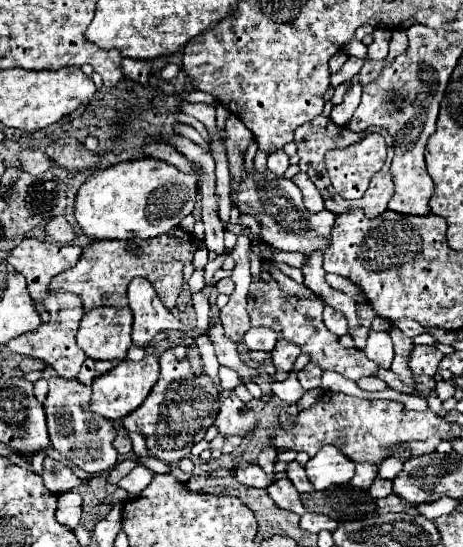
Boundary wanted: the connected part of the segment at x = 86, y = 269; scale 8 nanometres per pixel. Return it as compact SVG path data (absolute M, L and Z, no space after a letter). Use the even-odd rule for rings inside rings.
M182 231L182 239L178 235L162 235L162 237L154 237L154 239L130 239L130 241L92 241L84 247L84 253L80 257L80 261L62 271L60 275L56 275L52 281L50 281L50 289L52 291L70 291L70 293L76 293L80 299L82 299L82 305L84 305L84 311L90 311L94 307L100 307L100 305L112 305L112 307L126 307L128 305L128 299L126 299L126 287L128 283L134 279L134 277L146 277L154 287L156 287L156 293L162 297L162 303L172 309L176 305L176 299L180 295L180 289L182 289L182 269L184 265L188 265L192 261L196 253L196 245L194 245L194 239L190 233Z

